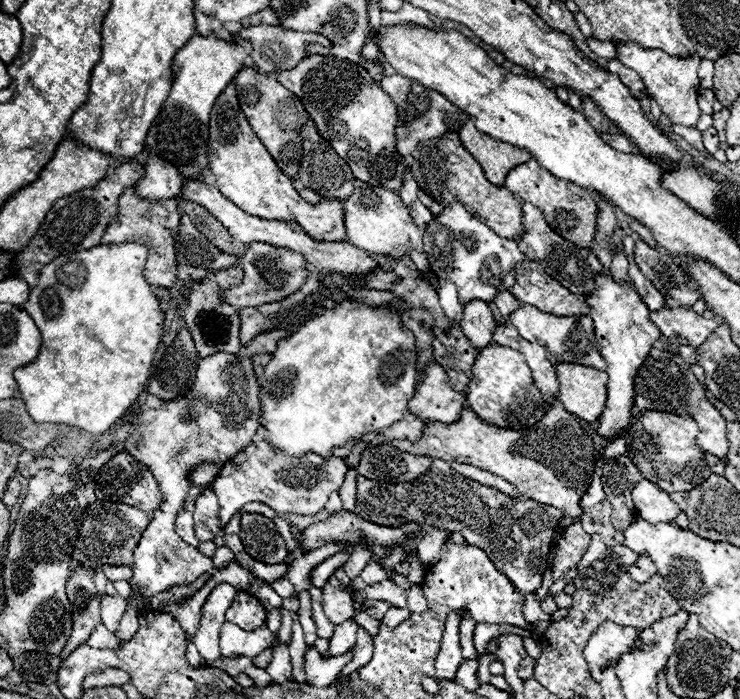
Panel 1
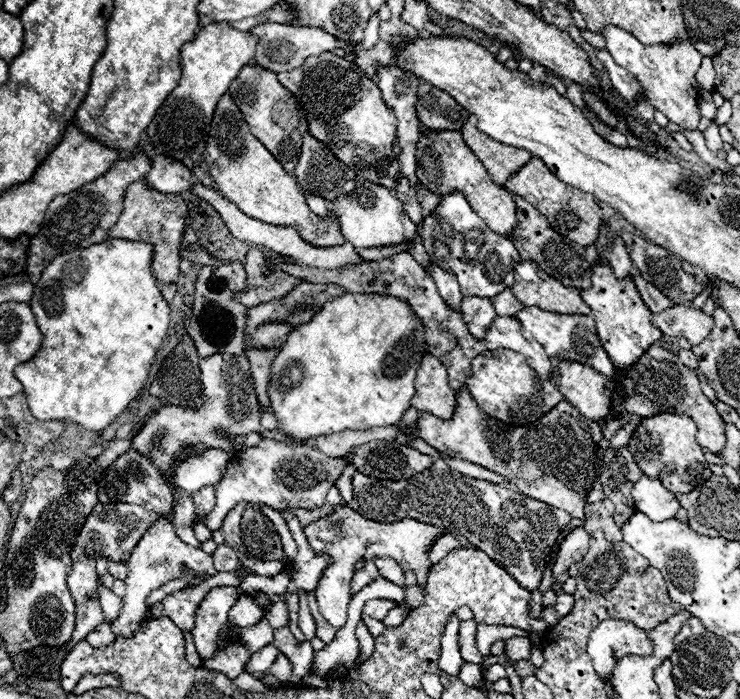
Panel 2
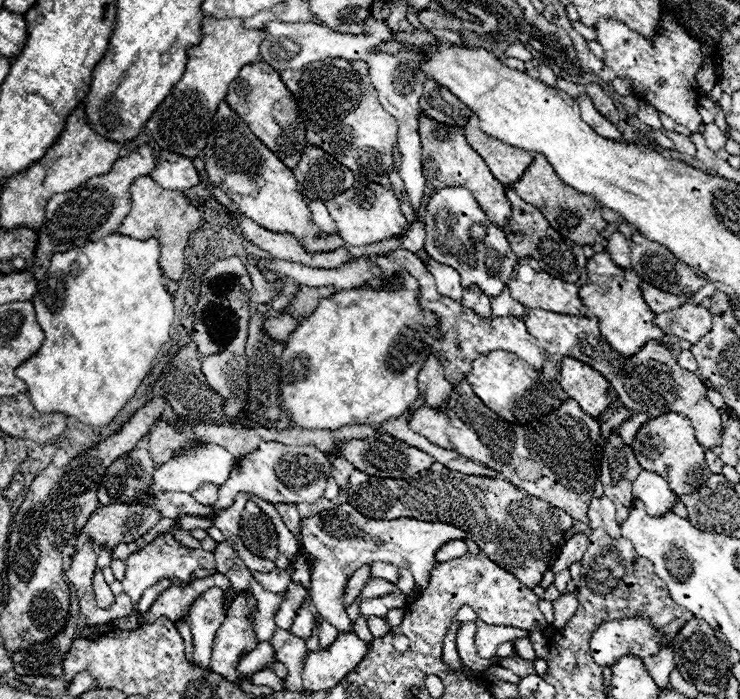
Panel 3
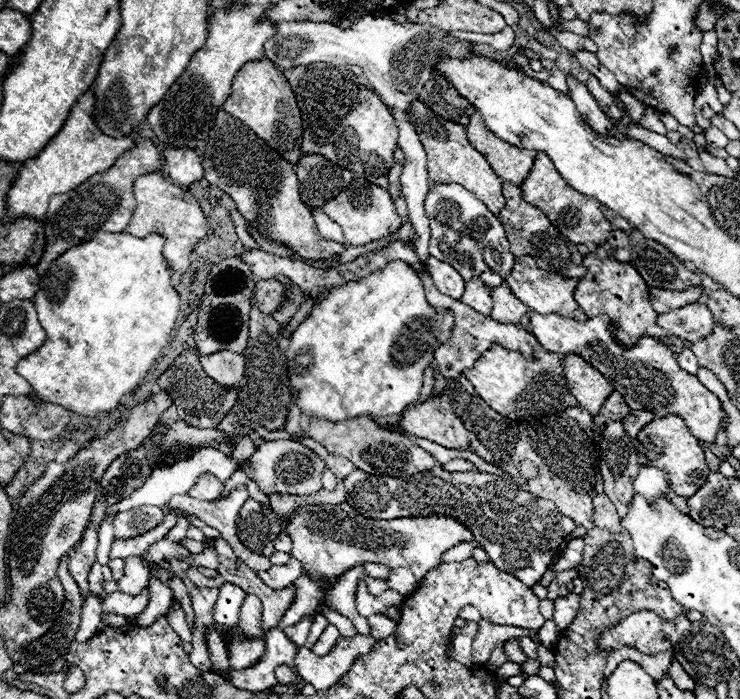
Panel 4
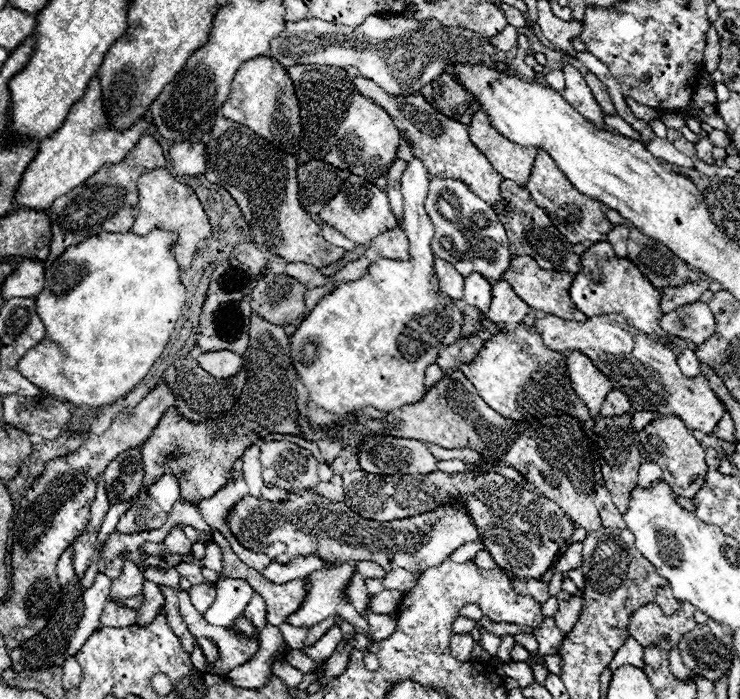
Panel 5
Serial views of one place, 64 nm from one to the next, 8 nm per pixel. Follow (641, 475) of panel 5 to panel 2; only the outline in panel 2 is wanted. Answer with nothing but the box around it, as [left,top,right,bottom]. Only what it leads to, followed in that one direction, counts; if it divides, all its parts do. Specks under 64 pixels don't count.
[632,474,680,522]

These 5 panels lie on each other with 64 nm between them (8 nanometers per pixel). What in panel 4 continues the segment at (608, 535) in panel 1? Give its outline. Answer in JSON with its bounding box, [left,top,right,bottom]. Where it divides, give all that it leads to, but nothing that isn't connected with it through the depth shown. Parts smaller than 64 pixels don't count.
[594,494,624,534]

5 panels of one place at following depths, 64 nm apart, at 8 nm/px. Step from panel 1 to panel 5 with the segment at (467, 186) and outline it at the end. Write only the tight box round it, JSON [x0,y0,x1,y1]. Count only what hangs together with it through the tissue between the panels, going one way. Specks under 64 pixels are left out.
[352,76,502,206]

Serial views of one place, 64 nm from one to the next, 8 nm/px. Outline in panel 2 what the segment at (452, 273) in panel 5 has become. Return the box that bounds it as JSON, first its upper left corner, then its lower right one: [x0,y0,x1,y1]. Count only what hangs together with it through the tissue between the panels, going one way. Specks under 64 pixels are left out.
[426,264,462,308]

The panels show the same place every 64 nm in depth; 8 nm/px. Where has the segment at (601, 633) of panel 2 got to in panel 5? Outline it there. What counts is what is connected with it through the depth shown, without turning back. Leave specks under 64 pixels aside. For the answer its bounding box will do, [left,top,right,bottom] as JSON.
[630,602,694,650]

